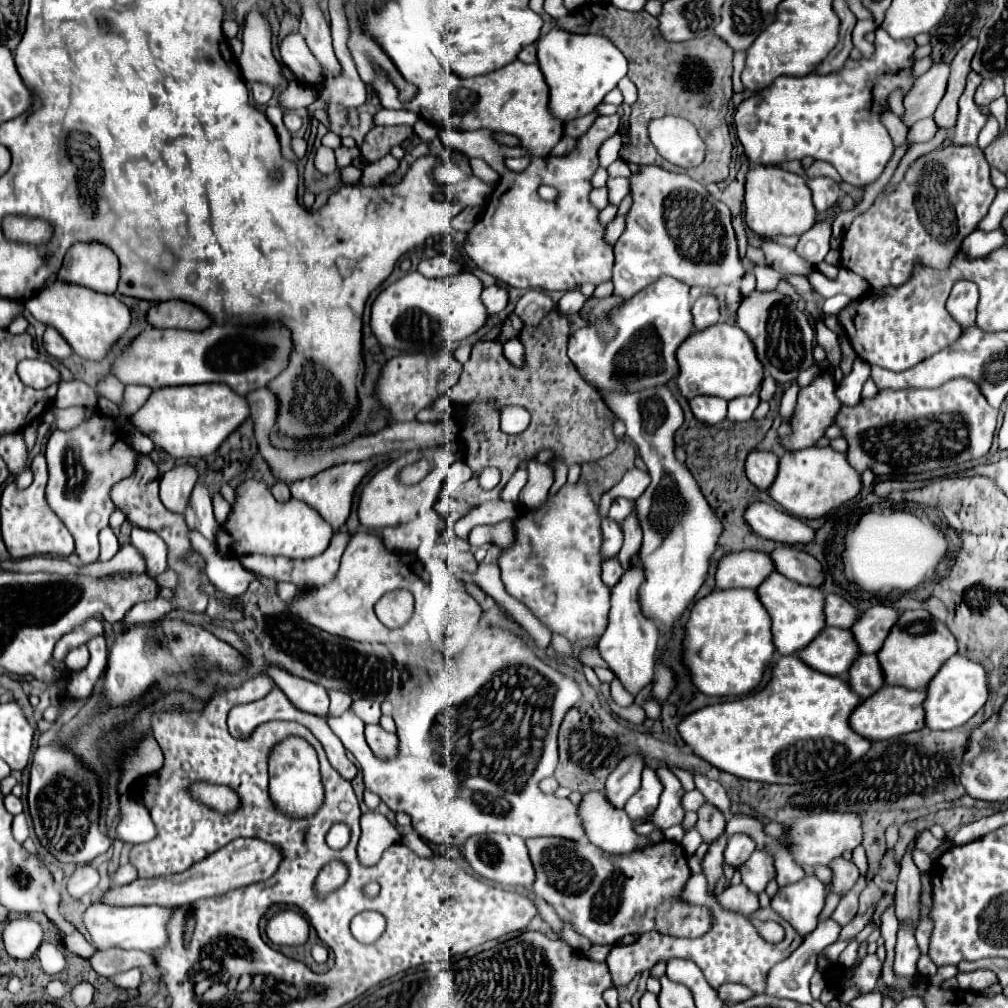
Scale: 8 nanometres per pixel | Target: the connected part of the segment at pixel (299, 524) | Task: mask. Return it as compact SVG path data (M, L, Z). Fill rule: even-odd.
M246 479L236 487L236 499L232 503L232 509L218 529L216 551L224 557L262 553L306 559L312 555L320 555L328 547L332 533L332 527L306 503L296 499L280 503L272 497L266 483L258 479Z

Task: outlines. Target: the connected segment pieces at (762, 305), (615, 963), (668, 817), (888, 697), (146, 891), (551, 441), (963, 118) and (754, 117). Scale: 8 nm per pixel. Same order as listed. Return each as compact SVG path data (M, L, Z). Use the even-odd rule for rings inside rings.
M752 291L748 297L744 297L744 301L738 307L738 327L754 343L764 373L772 375L778 383L790 383L804 369L814 365L812 359L814 331L804 313L788 313L778 299L780 299L778 291Z
M702 873L692 875L686 881L684 891L682 891L680 897L688 904L708 907L712 911L712 929L708 933L704 933L702 937L696 937L696 939L672 937L672 935L662 935L658 931L650 931L650 933L640 935L638 941L630 943L630 945L616 945L610 951L608 961L606 961L608 967L610 967L612 981L614 981L616 987L628 985L634 979L634 975L652 969L660 959L670 961L670 959L678 957L678 959L694 961L702 969L702 973L704 973L706 981L710 983L710 987L714 987L714 989L718 989L722 983L744 983L752 993L756 993L756 991L764 991L766 973L770 971L770 967L784 960L785 958L782 958L782 955L790 955L800 945L800 937L796 937L796 931L792 929L792 925L788 925L784 919L780 919L780 915L776 915L772 909L758 909L754 917L760 919L760 921L778 921L784 927L786 935L784 935L784 939L780 943L764 941L760 937L760 933L756 931L756 927L746 917L740 917L740 915L734 915L730 911L724 911L718 905L716 897L708 895L706 877Z
M666 766L660 767L657 776L663 785L663 792L660 796L660 805L656 813L651 816L650 821L658 829L668 829L672 825L680 825L684 819L684 807L682 807L682 795L685 791L678 777Z
M884 685L874 695L870 695L868 699L860 701L860 705L856 705L848 723L858 735L862 735L870 741L874 741L874 739L880 741L884 737L896 737L900 733L910 733L914 729L924 727L924 713L922 713L922 705L920 705L922 699L924 699L924 691Z
M236 839L228 843L226 847L218 849L210 857L202 859L200 863L192 865L188 871L180 875L166 875L166 877L154 877L154 879L136 879L122 887L108 889L100 903L106 905L192 905L198 899L204 897L216 897L224 895L230 889L244 887L262 879L268 879L272 871L278 869L280 863L280 849L274 849L274 845L260 841L260 839Z
M550 311L536 327L524 327L518 339L524 345L524 367L514 367L504 357L503 346L497 341L478 341L472 347L470 359L464 363L458 383L450 389L450 397L460 405L464 421L462 437L466 441L466 463L474 469L472 481L464 483L452 497L458 515L466 515L486 501L500 499L500 491L518 469L518 463L536 455L540 449L550 447L556 455L562 453L566 465L598 461L616 449L618 439L612 433L616 415L604 405L598 391L580 377L566 355L568 319ZM488 397L496 399L500 405L522 405L528 409L532 417L528 429L518 435L502 433L500 417L482 407L482 401ZM488 465L498 467L502 473L502 481L492 491L480 489L476 479Z
M976 71L968 73L966 89L964 89L958 102L959 113L958 123L954 127L954 145L976 143L978 133L982 131L982 127L988 121L988 117L974 103L974 87L978 87L980 81L982 81L982 77Z
M876 29L876 55L874 59L860 59L844 65L842 71L832 73L832 75L806 75L806 77L778 77L770 87L764 91L758 91L756 95L744 99L734 113L734 127L738 141L744 147L744 153L748 155L752 165L772 165L772 163L782 163L782 161L792 161L792 159L804 159L804 157L814 157L814 159L824 159L830 161L842 181L864 187L872 183L874 179L880 177L884 171L886 163L890 161L894 153L894 143L890 141L890 135L886 127L880 123L880 113L888 109L888 95L900 87L904 93L912 87L912 77L910 77L910 67L912 67L912 53L916 49L914 41L896 41L884 33L884 29Z

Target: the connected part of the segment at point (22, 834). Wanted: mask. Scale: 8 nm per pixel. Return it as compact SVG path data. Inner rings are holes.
M24 813L16 815L14 817L14 823L12 823L12 835L18 843L24 843L28 839L28 823L26 823L26 817Z

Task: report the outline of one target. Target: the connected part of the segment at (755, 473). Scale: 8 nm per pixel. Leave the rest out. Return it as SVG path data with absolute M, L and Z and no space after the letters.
M750 451L746 457L746 475L760 489L766 491L778 473L778 457L774 453Z

